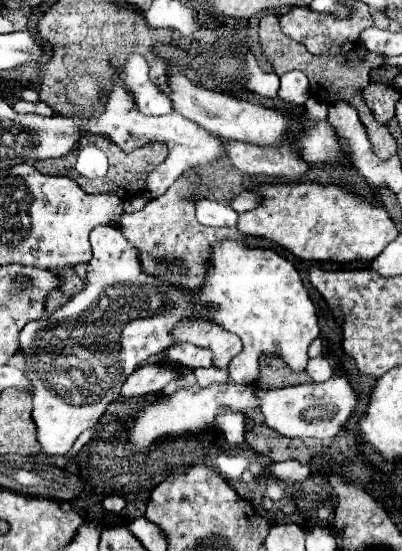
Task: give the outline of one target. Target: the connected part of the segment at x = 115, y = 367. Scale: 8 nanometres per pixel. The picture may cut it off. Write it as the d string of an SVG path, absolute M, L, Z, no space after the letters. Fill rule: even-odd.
M109 224L97 226L91 232L89 240L93 246L93 258L87 264L85 290L75 294L53 316L29 322L19 336L21 350L27 362L27 374L33 382L31 416L37 426L37 440L41 442L45 454L69 454L77 436L83 430L93 428L107 410L107 406L121 398L119 388L123 386L123 380L131 372L135 372L139 364L149 362L153 356L163 356L169 344L175 342L171 330L183 320L201 318L219 324L223 330L235 332L241 338L243 351L229 363L229 376L237 384L255 382L255 378L259 376L261 354L277 354L293 370L305 370L309 360L307 348L319 336L319 324L315 316L315 306L311 304L297 270L287 258L279 256L273 250L247 248L237 240L225 238L221 242L215 242L211 248L211 256L205 264L205 282L197 288L197 292L187 292L185 288L173 288L171 284L159 282L159 278L145 274L143 266L139 264L139 250L135 250L131 242L127 242L119 228ZM135 314L143 314L143 320L133 320ZM39 322L45 324L45 328L37 328Z

